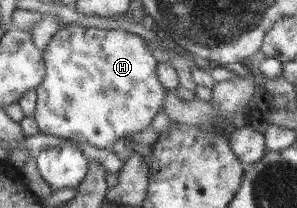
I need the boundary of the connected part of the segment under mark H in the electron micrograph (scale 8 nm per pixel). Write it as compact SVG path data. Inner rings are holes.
M67 23L55 31L42 53L42 58L45 75L34 89L36 106L32 115L38 133L105 149L117 140L128 138L133 132L141 132L150 125L155 114L160 112L165 88L155 74L154 57L146 48L145 40L137 34L123 30L85 28Z

